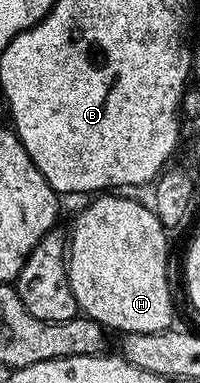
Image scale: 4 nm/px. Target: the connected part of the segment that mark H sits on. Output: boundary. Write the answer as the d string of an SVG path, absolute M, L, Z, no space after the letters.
M100 194L95 197L93 204L88 204L76 216L72 224L72 240L66 244L66 263L68 266L68 281L70 290L76 298L77 309L91 320L97 320L105 329L117 328L117 333L126 332L163 332L171 329L172 324L172 288L168 285L168 237L169 233L160 224L153 209L146 203L139 204L136 200L127 200L124 194Z

